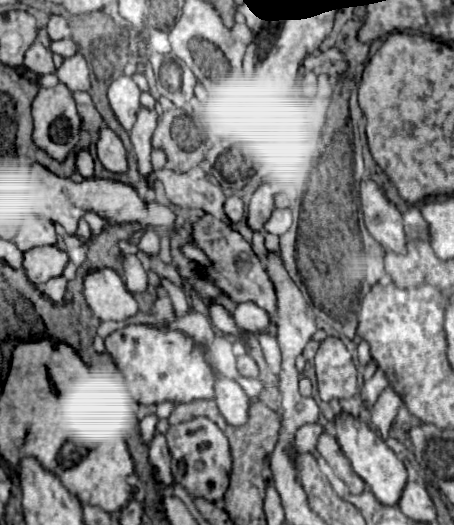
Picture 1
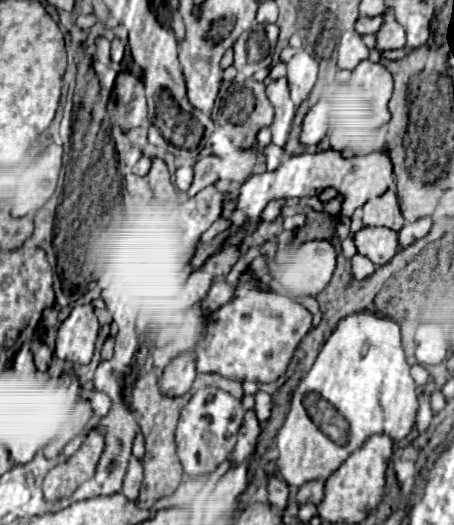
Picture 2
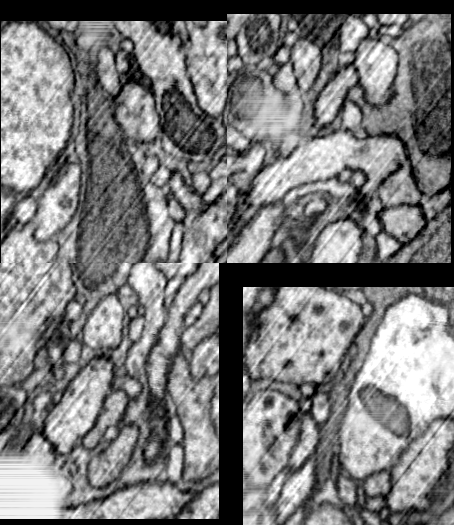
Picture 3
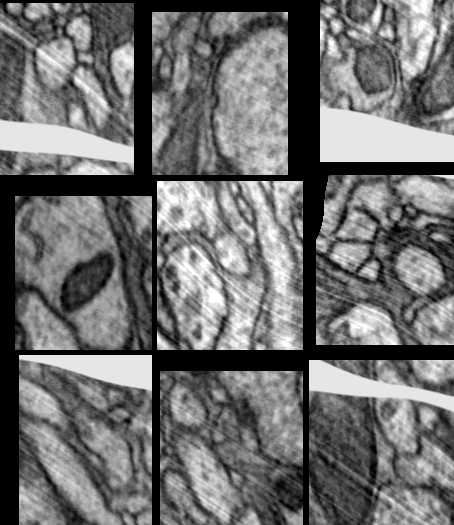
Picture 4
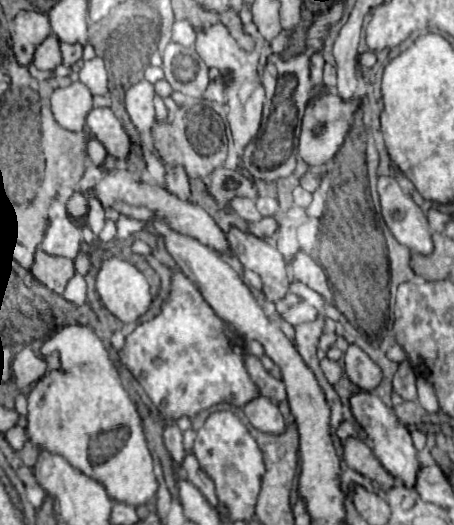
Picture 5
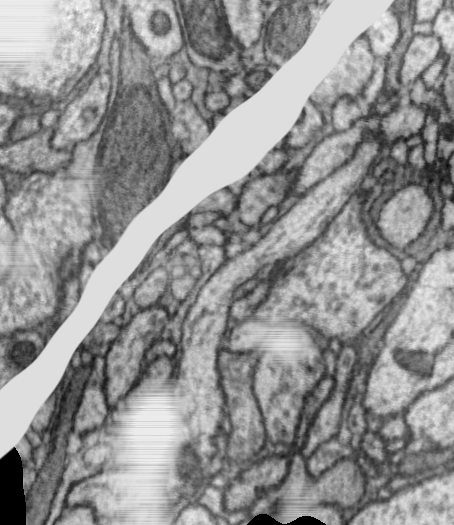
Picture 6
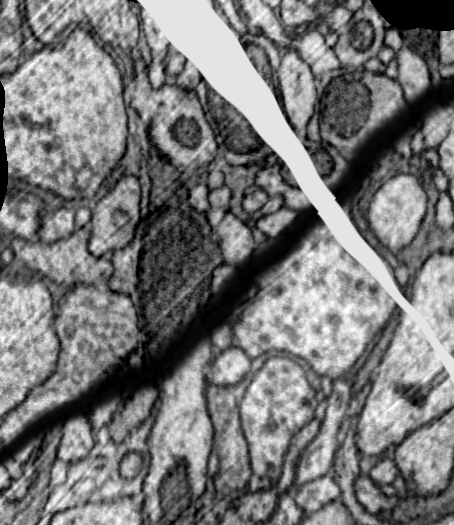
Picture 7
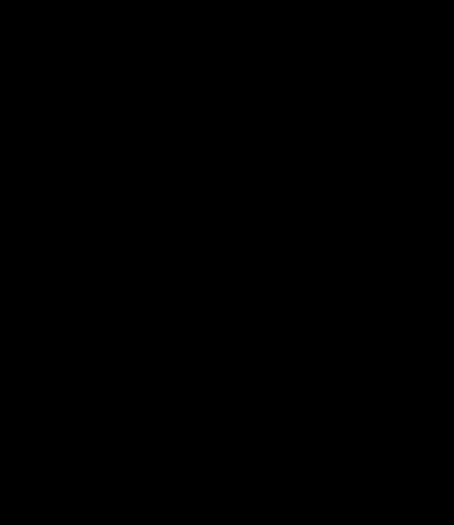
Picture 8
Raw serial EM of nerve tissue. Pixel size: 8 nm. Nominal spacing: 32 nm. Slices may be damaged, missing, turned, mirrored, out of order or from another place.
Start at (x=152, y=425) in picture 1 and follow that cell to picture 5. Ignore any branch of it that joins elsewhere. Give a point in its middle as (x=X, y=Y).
(x=173, y=436)

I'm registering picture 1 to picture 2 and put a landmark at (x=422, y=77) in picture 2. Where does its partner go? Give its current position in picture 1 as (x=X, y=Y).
(x=3, y=96)

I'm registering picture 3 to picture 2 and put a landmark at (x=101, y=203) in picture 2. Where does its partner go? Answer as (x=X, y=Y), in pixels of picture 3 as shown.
(x=124, y=217)

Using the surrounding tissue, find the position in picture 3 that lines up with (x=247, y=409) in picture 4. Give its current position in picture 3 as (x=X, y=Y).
(x=43, y=327)

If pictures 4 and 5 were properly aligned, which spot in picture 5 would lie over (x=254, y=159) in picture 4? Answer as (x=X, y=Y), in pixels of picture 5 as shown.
(x=427, y=168)

